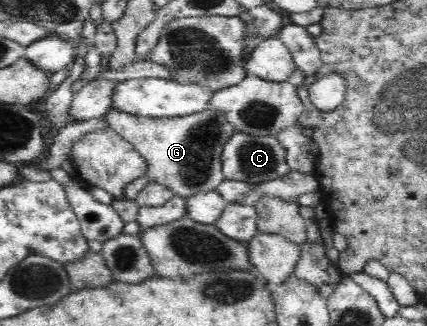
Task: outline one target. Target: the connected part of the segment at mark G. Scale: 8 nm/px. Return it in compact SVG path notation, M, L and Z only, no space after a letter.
M207 108L187 116L153 118L110 109L106 117L110 128L128 140L146 158L148 175L152 180L168 186L175 195L190 197L199 191L215 190L226 179L222 171L223 145L235 134L236 128L233 128L224 112Z

